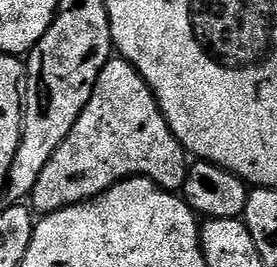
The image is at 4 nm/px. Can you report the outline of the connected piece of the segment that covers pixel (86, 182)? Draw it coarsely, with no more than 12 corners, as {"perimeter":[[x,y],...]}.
{"perimeter":[[126,59],[30,195],[37,215],[127,178],[186,184],[189,155]]}

